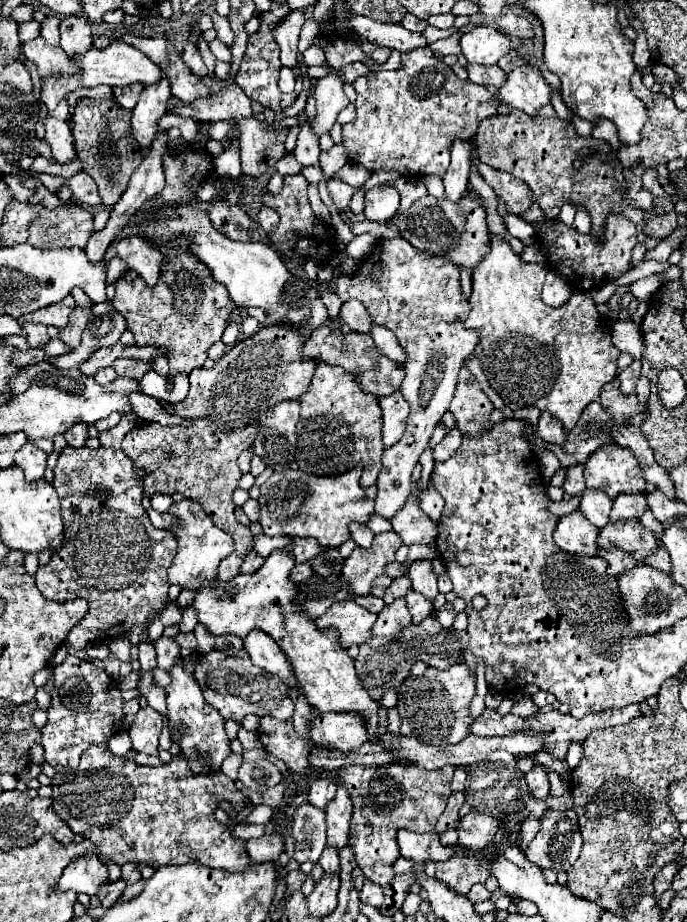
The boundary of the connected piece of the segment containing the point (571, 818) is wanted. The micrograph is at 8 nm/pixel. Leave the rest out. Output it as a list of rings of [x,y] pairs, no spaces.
[[[552,811],[542,817],[540,831],[526,849],[526,857],[538,867],[564,869],[578,859],[582,845],[576,811]]]

